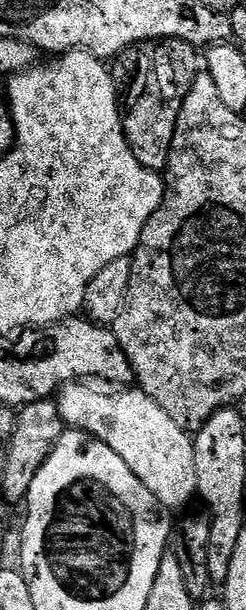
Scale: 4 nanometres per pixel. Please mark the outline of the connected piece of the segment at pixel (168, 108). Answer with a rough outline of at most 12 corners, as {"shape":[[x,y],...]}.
{"shape":[[180,38],[153,40],[145,98],[133,114],[121,104],[123,131],[145,168],[166,171],[181,94],[201,72],[196,47]]}

